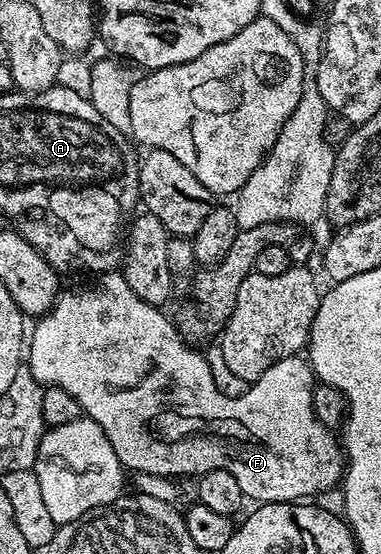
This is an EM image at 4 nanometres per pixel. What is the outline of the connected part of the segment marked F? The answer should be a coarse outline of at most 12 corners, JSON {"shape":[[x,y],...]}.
{"shape":[[121,272],[59,292],[28,364],[134,473],[254,503],[341,482],[309,360],[237,395]]}

